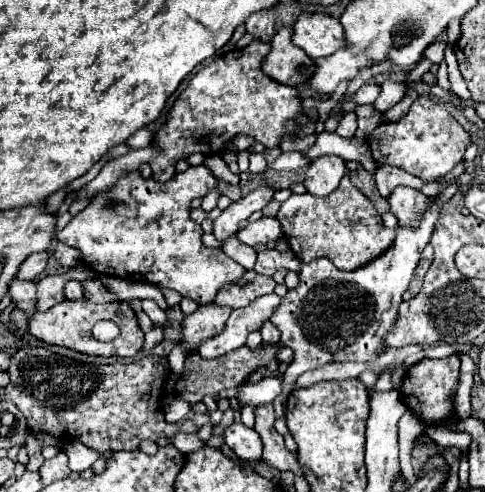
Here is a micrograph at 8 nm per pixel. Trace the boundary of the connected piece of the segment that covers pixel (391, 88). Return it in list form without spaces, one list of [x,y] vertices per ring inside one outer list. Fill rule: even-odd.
[[[384,80],[380,86],[380,96],[376,98],[374,106],[378,108],[378,112],[386,112],[390,110],[394,104],[398,104],[404,96],[406,96],[406,84],[404,82],[394,82],[394,80]]]

